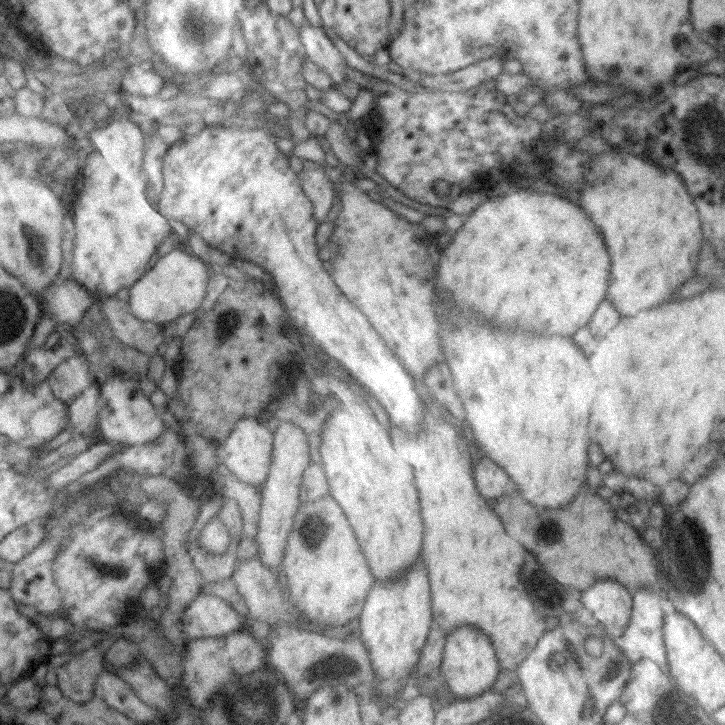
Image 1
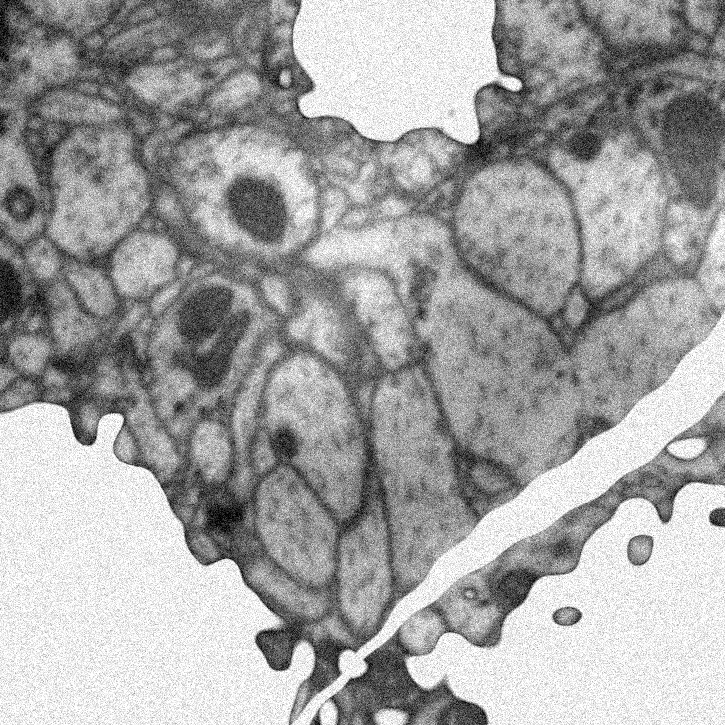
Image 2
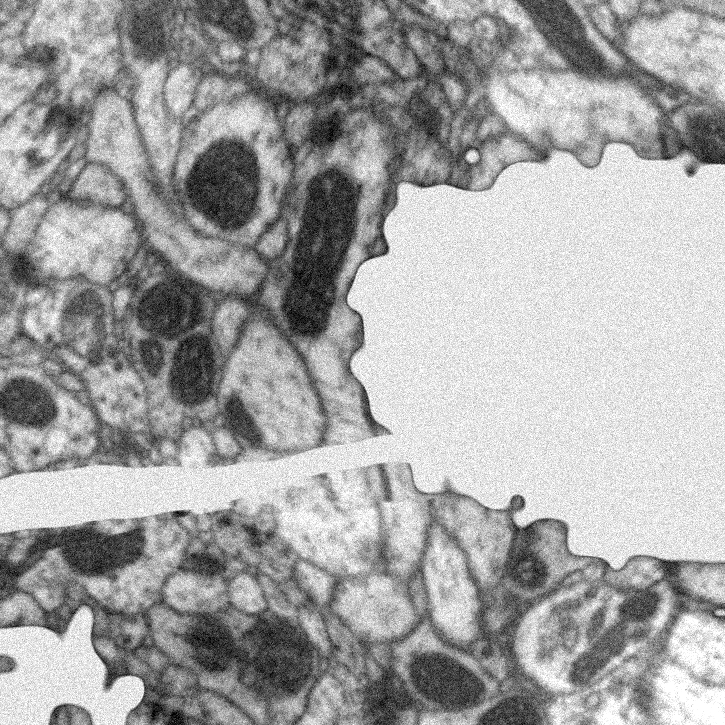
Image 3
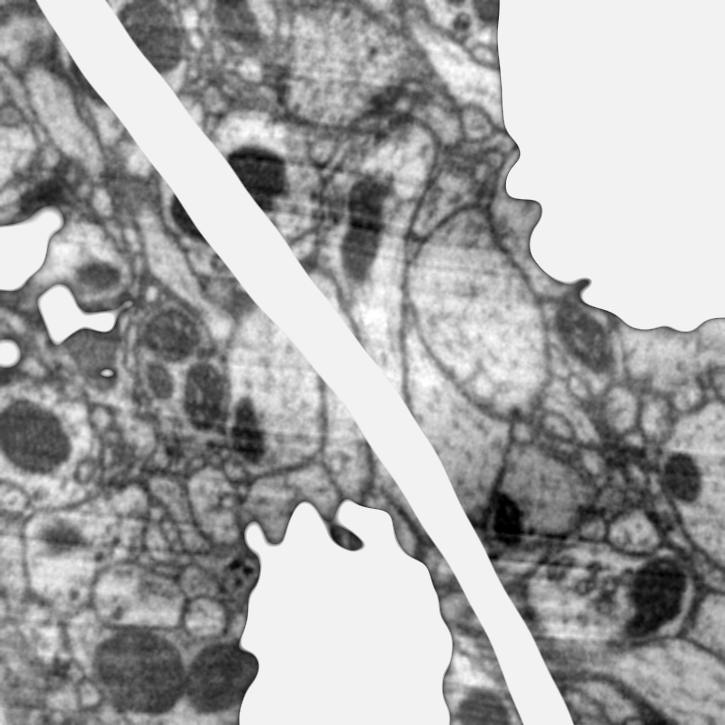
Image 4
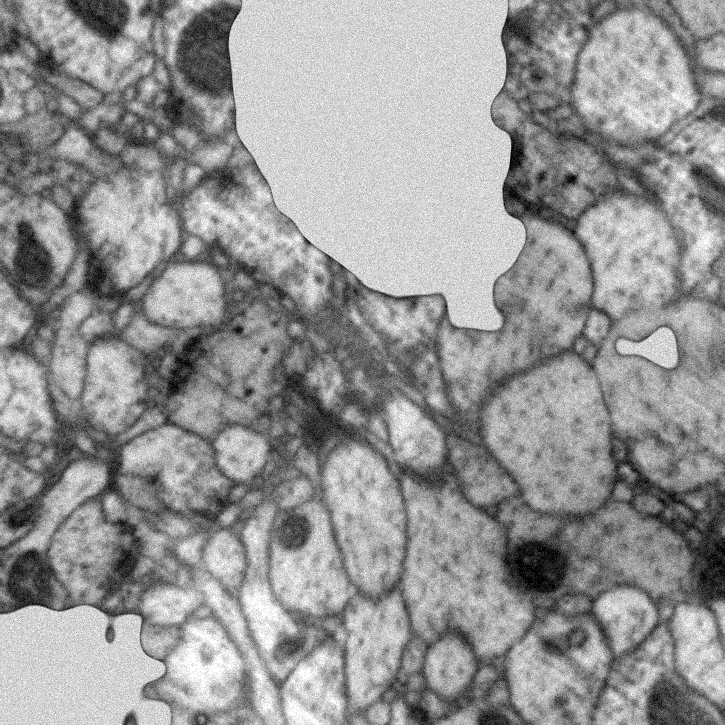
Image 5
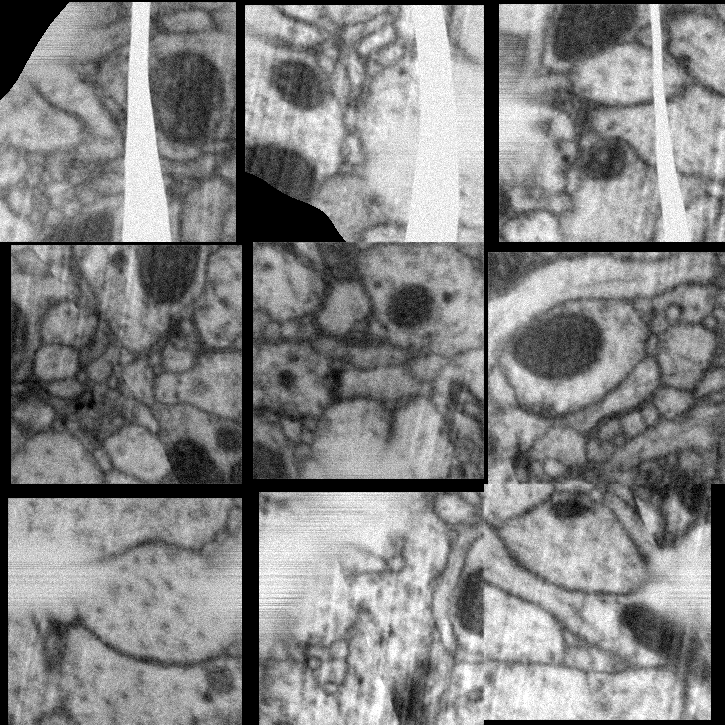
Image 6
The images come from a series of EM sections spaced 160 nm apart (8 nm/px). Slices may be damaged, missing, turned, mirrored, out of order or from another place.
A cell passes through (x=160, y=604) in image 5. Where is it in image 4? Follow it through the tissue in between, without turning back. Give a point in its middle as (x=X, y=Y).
(x=205, y=618)

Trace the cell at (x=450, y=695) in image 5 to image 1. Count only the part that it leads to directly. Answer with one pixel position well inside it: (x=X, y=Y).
(x=469, y=665)

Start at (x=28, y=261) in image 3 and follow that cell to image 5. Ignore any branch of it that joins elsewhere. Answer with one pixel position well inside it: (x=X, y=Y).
(x=187, y=295)

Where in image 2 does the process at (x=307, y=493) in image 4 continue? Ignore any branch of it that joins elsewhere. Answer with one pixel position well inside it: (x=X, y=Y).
(x=294, y=528)

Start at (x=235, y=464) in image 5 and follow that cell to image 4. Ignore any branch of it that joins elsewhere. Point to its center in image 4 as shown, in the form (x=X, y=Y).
(x=213, y=499)

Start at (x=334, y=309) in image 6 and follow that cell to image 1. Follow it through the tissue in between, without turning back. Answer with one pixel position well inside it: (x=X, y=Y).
(x=69, y=379)

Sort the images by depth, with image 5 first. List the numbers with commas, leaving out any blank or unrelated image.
5, 1, 2, 6, 3, 4

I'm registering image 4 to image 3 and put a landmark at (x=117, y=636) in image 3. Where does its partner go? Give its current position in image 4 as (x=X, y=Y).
(x=50, y=654)

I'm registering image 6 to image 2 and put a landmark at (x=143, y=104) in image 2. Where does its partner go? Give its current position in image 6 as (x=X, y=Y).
(x=683, y=327)

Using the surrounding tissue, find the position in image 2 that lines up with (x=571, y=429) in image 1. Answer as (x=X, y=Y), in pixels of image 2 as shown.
(x=563, y=423)

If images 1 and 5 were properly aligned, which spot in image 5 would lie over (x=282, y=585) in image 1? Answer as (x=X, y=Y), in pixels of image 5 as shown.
(x=268, y=570)

